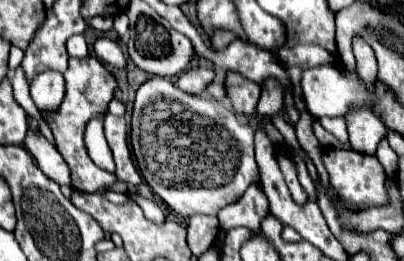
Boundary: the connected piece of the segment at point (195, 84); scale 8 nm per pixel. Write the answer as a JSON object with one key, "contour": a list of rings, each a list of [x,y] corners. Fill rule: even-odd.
{"contour":[[[190,69],[178,77],[178,87],[182,87],[186,93],[204,93],[206,85],[212,83],[212,79],[212,69]]]}

